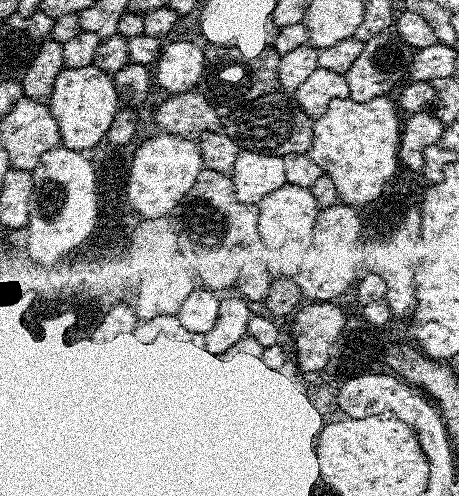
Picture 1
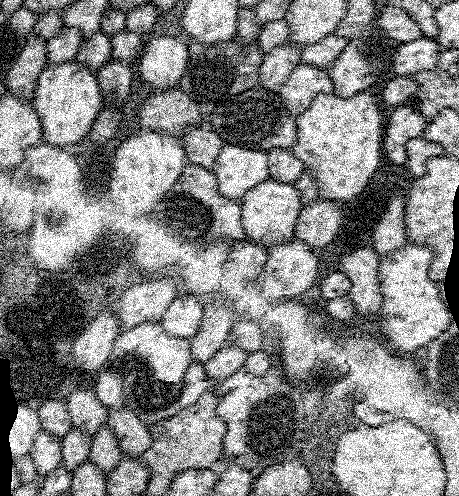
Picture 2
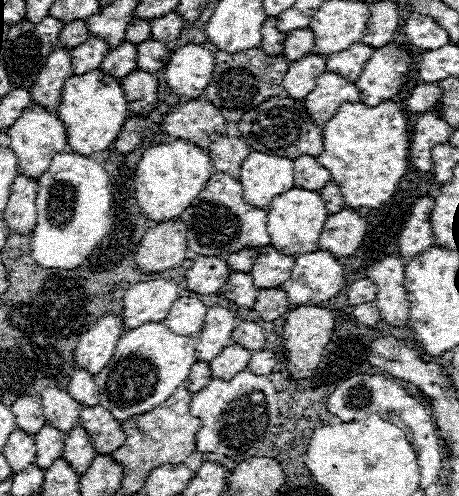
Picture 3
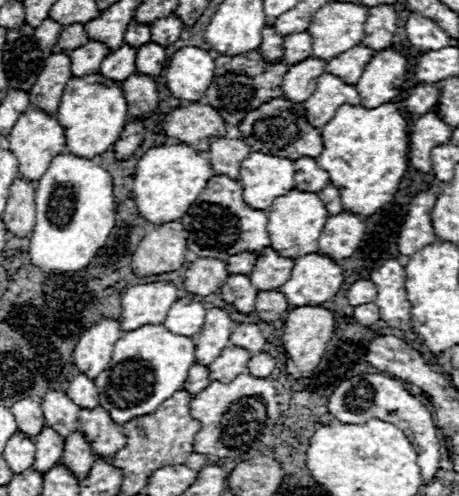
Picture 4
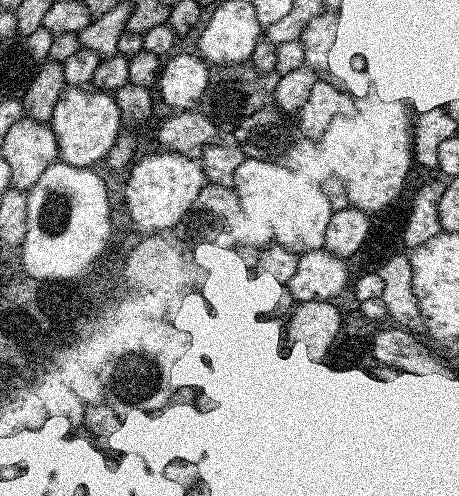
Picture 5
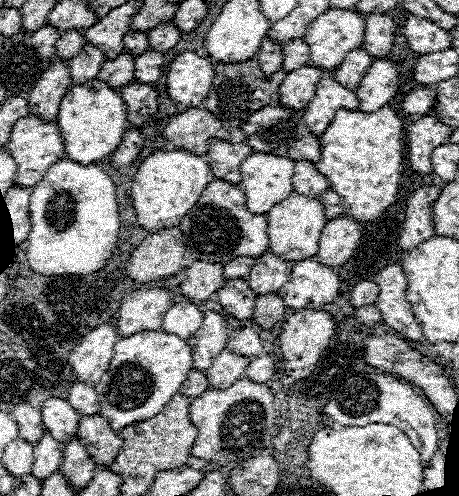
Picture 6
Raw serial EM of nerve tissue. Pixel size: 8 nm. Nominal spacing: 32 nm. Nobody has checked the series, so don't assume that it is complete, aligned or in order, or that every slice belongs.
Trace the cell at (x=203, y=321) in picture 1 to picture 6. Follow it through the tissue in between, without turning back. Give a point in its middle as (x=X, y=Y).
(x=182, y=320)

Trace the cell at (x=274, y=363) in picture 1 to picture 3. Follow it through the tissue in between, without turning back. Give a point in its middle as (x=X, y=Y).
(x=262, y=364)

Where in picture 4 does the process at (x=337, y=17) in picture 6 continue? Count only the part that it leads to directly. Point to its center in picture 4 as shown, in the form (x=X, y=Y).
(x=339, y=26)

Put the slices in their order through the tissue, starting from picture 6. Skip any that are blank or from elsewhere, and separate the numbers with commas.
6, 5, 4, 3, 2, 1

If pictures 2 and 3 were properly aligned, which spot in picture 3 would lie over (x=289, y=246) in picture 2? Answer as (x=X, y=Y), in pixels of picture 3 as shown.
(x=315, y=252)

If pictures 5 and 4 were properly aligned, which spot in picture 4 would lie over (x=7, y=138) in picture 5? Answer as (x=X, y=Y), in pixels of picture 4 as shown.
(x=13, y=132)

